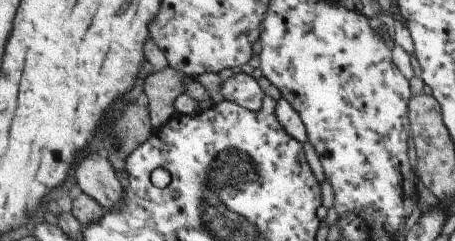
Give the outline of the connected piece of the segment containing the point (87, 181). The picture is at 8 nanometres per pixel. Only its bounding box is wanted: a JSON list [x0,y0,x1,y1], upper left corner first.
[75,153,122,210]

